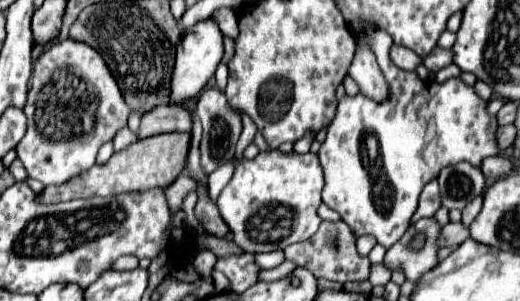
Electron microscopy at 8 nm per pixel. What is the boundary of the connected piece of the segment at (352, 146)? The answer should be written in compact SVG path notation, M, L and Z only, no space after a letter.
M386 31L372 32L367 38L367 43L377 56L377 62L389 86L389 98L387 102L375 102L359 92L355 96L345 94L339 100L337 116L327 128L327 138L319 150L319 160L325 172L323 202L331 210L339 212L341 220L351 228L355 236L371 234L377 238L381 246L389 248L409 228L423 186L437 178L443 168L459 162L469 162L471 166L479 168L485 158L501 154L501 148L497 144L499 122L495 116L487 112L489 102L481 100L477 92L471 86L467 86L461 78L449 78L441 84L435 82L433 100L429 100L429 86L417 76L417 72L401 70L391 62L389 50L393 46L393 38Z

